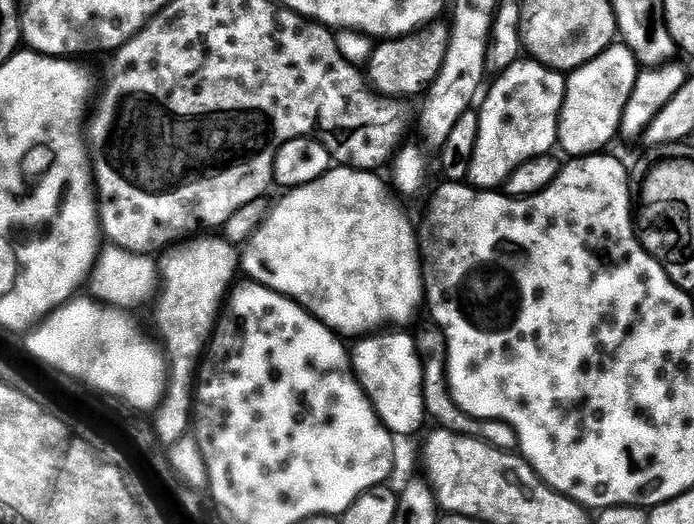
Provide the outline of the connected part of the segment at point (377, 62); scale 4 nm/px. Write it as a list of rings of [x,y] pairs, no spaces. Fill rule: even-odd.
[[[433,25],[417,34],[377,43],[366,65],[366,80],[379,95],[387,98],[419,97],[432,87],[446,58],[450,30],[447,25]],[[420,92],[420,93],[419,93]]]

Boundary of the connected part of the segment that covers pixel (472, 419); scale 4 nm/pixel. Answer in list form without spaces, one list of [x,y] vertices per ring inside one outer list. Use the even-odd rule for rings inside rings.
[[[425,322],[417,332],[414,332],[416,352],[420,355],[420,365],[424,375],[424,411],[427,419],[432,420],[433,425],[439,426],[445,432],[456,432],[459,436],[473,436],[476,440],[482,440],[486,444],[492,444],[503,452],[515,453],[518,448],[516,431],[509,424],[500,424],[500,432],[488,432],[489,421],[479,420],[476,416],[466,414],[456,405],[456,399],[452,397],[452,389],[448,387],[448,343],[446,334],[434,323]]]

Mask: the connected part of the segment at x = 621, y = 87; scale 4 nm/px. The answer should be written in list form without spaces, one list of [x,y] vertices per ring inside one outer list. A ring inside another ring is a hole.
[[[623,42],[611,44],[605,52],[598,54],[598,58],[567,73],[568,85],[558,126],[559,151],[569,152],[569,157],[579,158],[607,149],[604,147],[612,139],[617,139],[622,114],[626,110],[626,102],[630,102],[637,75],[636,55]]]

